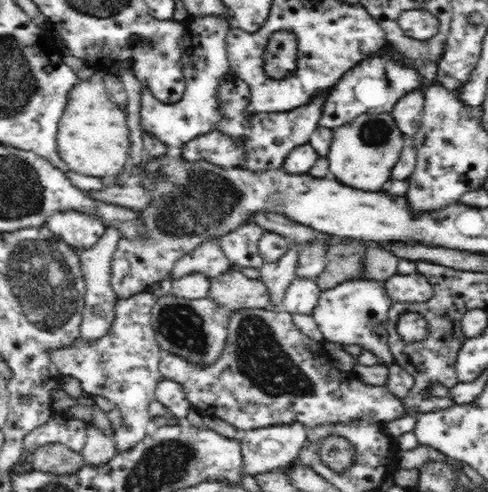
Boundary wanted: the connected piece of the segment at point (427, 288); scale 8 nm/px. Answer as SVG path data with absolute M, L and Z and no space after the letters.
M398 273L385 282L385 287L393 302L426 302L434 296L432 284L419 273Z

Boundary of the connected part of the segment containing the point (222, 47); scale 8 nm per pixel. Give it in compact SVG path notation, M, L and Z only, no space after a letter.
M188 17L182 21L187 24L186 32L183 34L183 75L185 76L186 86L182 98L176 102L160 102L148 89L142 89L140 102L140 126L143 133L148 136L156 137L156 140L162 141L167 146L181 147L189 140L196 138L210 130L216 129L216 86L220 82L222 75L231 72L229 60L226 52L227 32L232 26L228 21L218 17Z

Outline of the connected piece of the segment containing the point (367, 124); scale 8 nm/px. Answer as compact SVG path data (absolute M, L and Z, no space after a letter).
M391 113L360 114L352 122L333 131L332 144L327 154L329 176L358 190L385 190L394 165L408 142Z

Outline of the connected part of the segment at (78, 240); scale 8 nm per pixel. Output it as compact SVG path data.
M76 212L56 213L54 217L48 218L47 228L54 237L60 238L66 246L74 250L95 246L105 232L101 222Z

